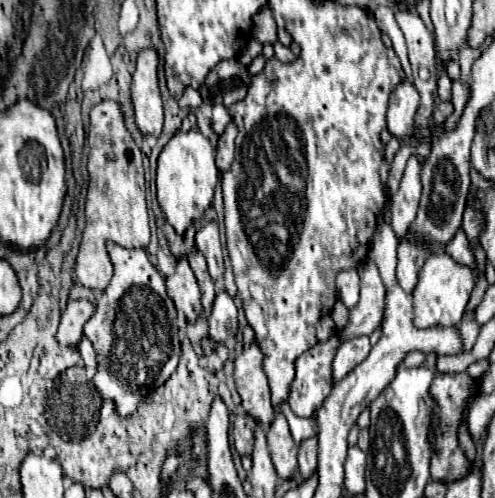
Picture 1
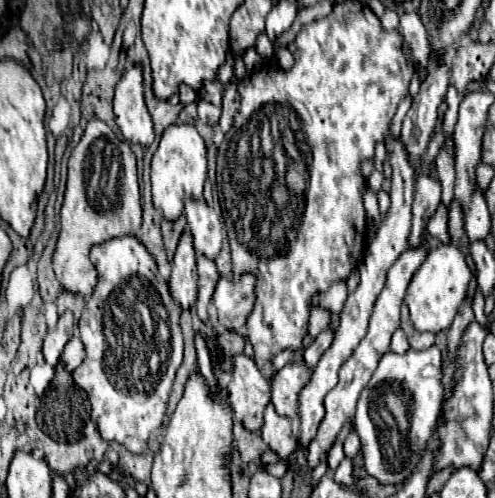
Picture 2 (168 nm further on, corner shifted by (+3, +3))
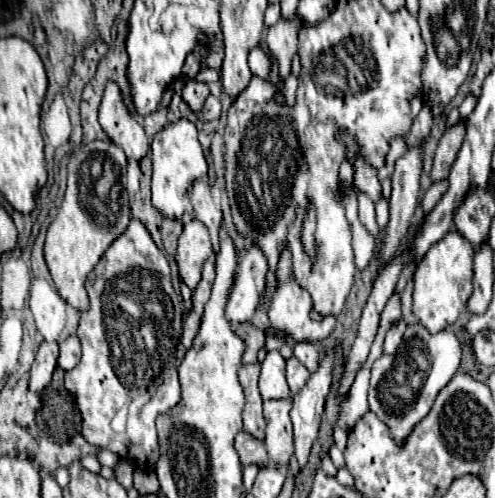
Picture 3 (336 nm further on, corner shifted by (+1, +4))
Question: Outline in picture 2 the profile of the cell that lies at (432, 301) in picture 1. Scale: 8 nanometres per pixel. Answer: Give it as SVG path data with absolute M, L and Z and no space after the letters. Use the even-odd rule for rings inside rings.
M441 243L437 247L431 247L429 255L425 257L425 263L421 263L421 267L415 271L405 295L405 303L411 311L415 329L429 333L439 333L447 329L453 323L457 307L467 293L469 281L471 281L471 269L465 261L465 255L455 245Z

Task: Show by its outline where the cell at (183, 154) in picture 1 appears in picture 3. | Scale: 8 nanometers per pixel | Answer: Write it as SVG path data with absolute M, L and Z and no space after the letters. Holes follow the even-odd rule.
M187 118L167 124L163 130L155 134L151 142L151 150L153 150L153 180L151 180L153 206L165 218L181 220L187 210L191 212L191 202L189 202L191 184L207 176L207 162L201 144L197 140L195 124L191 124Z

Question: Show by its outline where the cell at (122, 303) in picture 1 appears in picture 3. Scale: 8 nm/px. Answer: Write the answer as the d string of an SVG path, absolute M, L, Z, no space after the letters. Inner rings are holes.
M131 218L127 230L105 252L99 268L87 276L85 288L91 306L85 314L81 314L77 326L77 338L81 342L81 360L75 368L65 372L65 388L75 396L75 402L81 412L81 434L89 444L97 448L107 448L123 460L137 462L135 466L139 468L153 470L155 462L159 460L155 418L161 412L171 410L181 398L177 368L183 362L185 348L181 344L181 318L177 318L173 308L175 292L169 278L169 262L155 246L149 230L141 220ZM129 270L131 278L139 276L139 290L137 286L135 290L131 290L133 280L129 282L125 278L119 280L119 284L111 284L113 278L117 278L119 274L129 274Z

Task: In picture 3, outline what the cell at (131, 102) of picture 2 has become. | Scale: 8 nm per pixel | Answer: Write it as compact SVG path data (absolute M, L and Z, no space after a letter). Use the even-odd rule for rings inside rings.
M107 82L99 104L99 124L113 144L123 148L129 160L141 160L149 150L149 140L141 124L127 112L115 82Z

